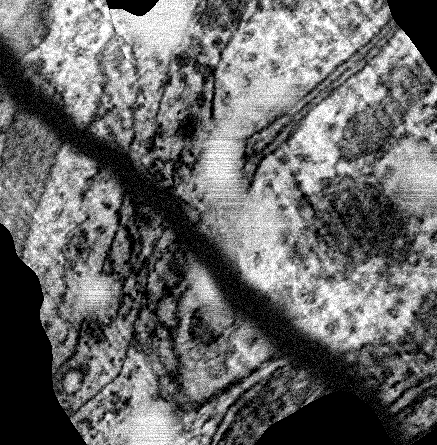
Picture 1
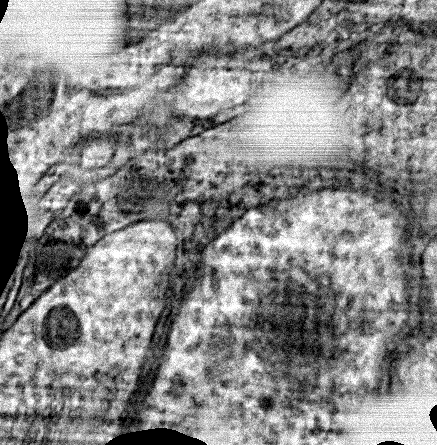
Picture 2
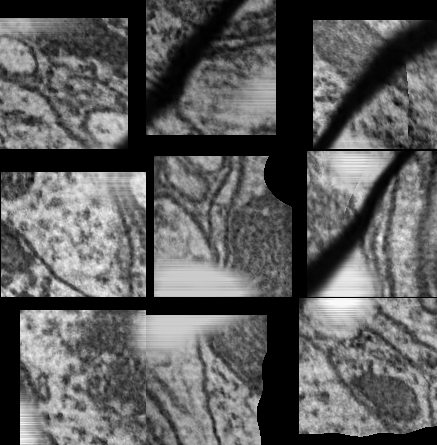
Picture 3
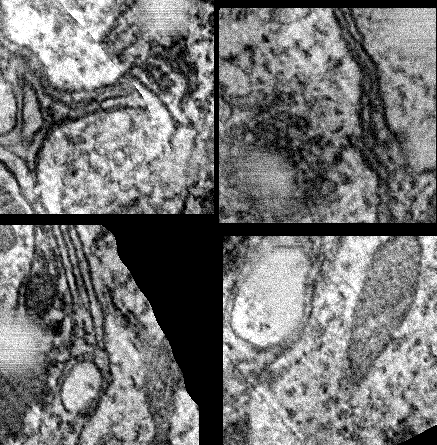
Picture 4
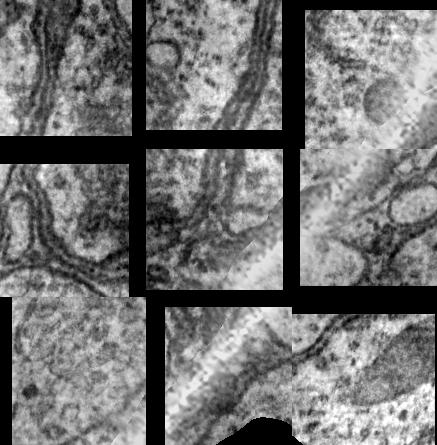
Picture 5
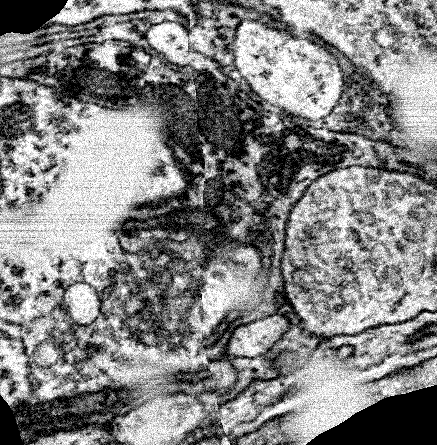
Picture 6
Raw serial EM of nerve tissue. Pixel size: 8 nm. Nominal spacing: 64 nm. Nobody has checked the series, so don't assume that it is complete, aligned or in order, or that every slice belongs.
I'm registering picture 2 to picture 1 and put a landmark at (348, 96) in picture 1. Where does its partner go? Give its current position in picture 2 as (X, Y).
(178, 343)

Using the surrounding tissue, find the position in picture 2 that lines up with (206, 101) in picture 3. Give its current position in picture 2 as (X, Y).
(347, 111)

